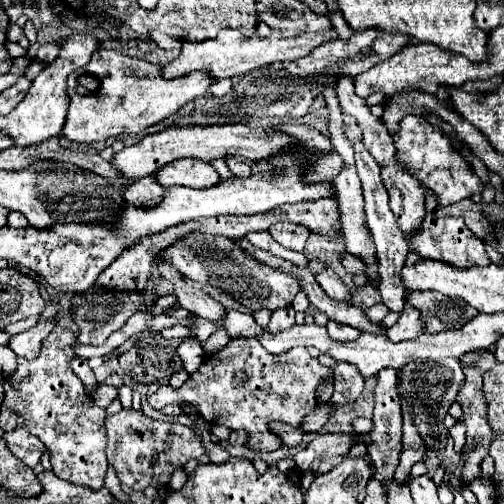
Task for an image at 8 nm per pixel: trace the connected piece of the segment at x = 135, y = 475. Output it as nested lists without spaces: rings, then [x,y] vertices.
[[[122,408],[118,414],[106,420],[108,434],[108,464],[116,468],[118,478],[124,486],[132,490],[144,490],[148,486],[166,486],[176,470],[180,470],[188,460],[204,456],[208,450],[202,438],[188,426],[178,422],[154,420],[134,408]]]

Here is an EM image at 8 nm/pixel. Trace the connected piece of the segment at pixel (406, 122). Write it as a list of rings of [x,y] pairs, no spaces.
[[[404,116],[400,120],[400,130],[392,134],[396,146],[398,164],[418,180],[424,190],[434,192],[436,202],[440,206],[456,204],[464,198],[472,198],[474,194],[484,192],[484,182],[476,176],[472,166],[462,158],[462,154],[452,146],[452,140],[444,136],[440,130],[434,130],[422,116]]]

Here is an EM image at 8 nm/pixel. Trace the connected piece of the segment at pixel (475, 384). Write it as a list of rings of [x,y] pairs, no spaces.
[[[470,366],[464,368],[466,380],[464,386],[460,388],[456,402],[462,406],[462,420],[468,428],[466,432],[466,444],[462,448],[462,458],[464,458],[464,468],[460,476],[462,486],[470,486],[470,482],[482,478],[482,460],[488,456],[490,442],[494,438],[492,426],[488,424],[486,416],[486,400],[482,394],[482,374]]]

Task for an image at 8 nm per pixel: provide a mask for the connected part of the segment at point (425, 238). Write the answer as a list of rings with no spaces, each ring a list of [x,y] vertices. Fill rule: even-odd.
[[[428,214],[424,218],[416,238],[410,240],[410,248],[412,248],[412,252],[416,252],[422,258],[442,260],[442,262],[448,262],[458,268],[466,268],[466,266],[474,266],[474,264],[486,266],[490,262],[482,240],[476,234],[472,234],[472,230],[464,224],[462,218],[452,218],[452,216],[450,218],[436,218],[436,216]]]

